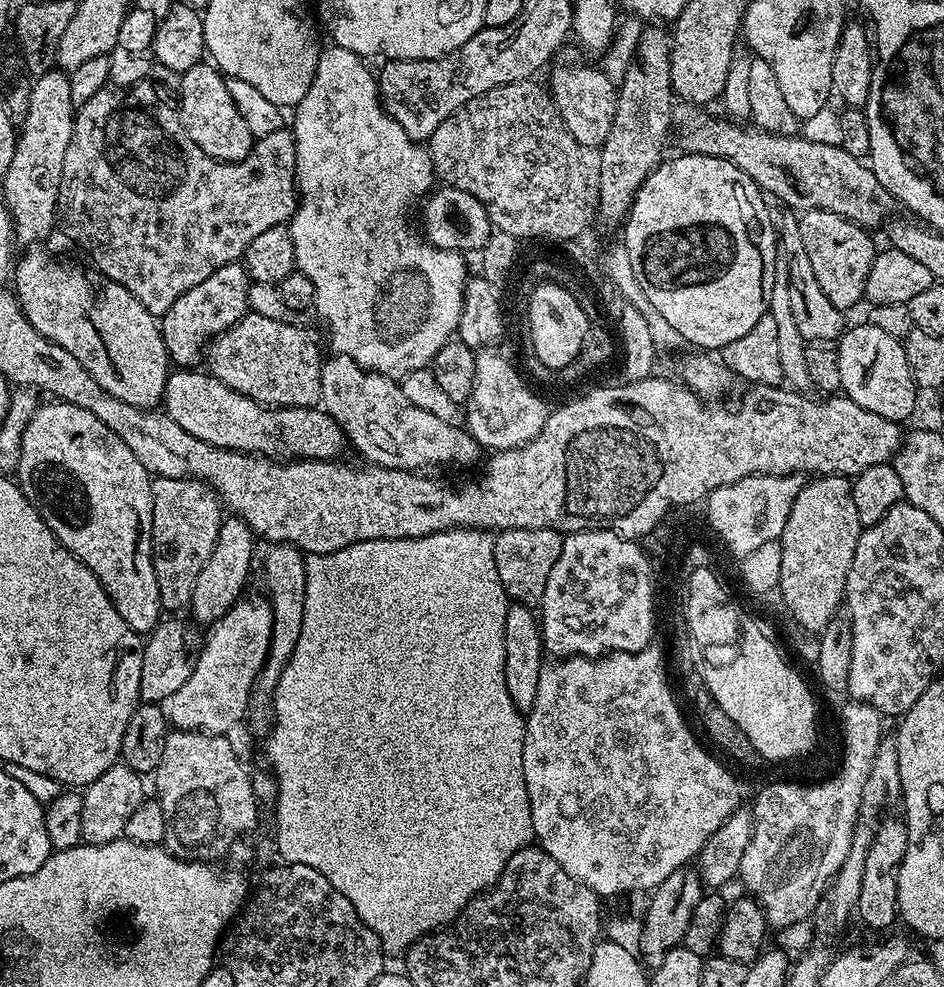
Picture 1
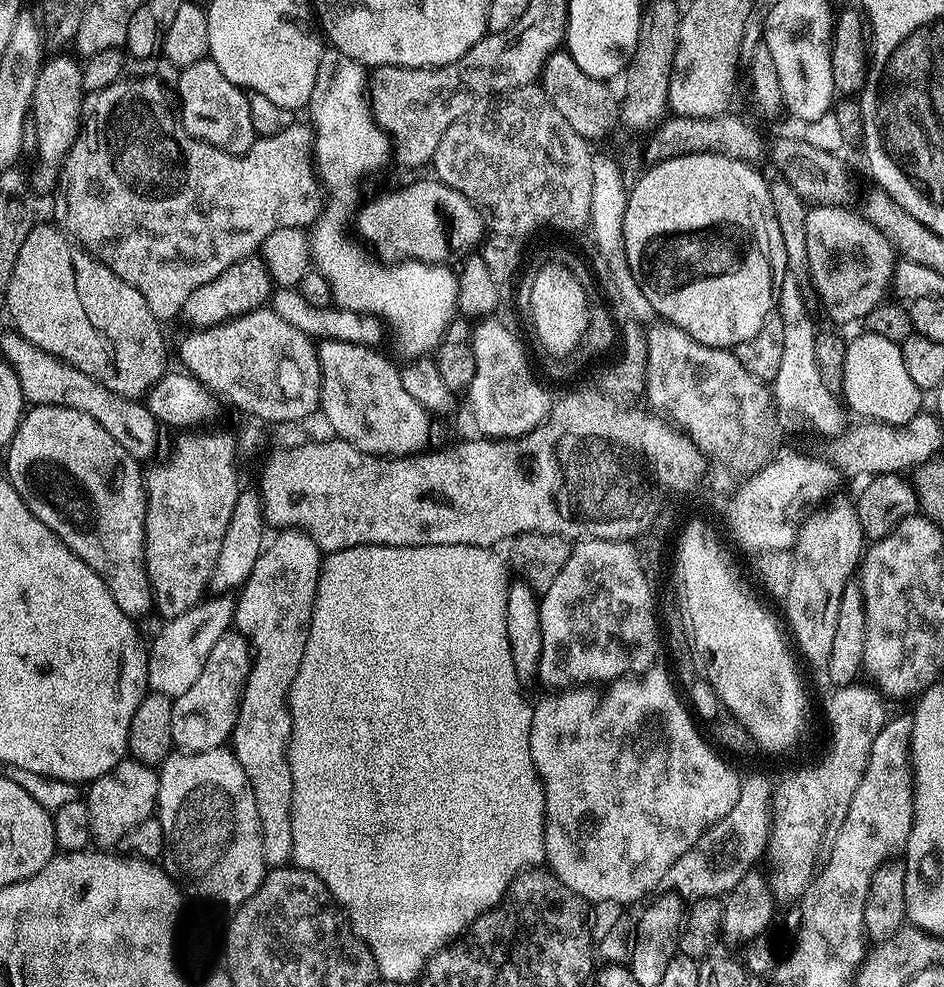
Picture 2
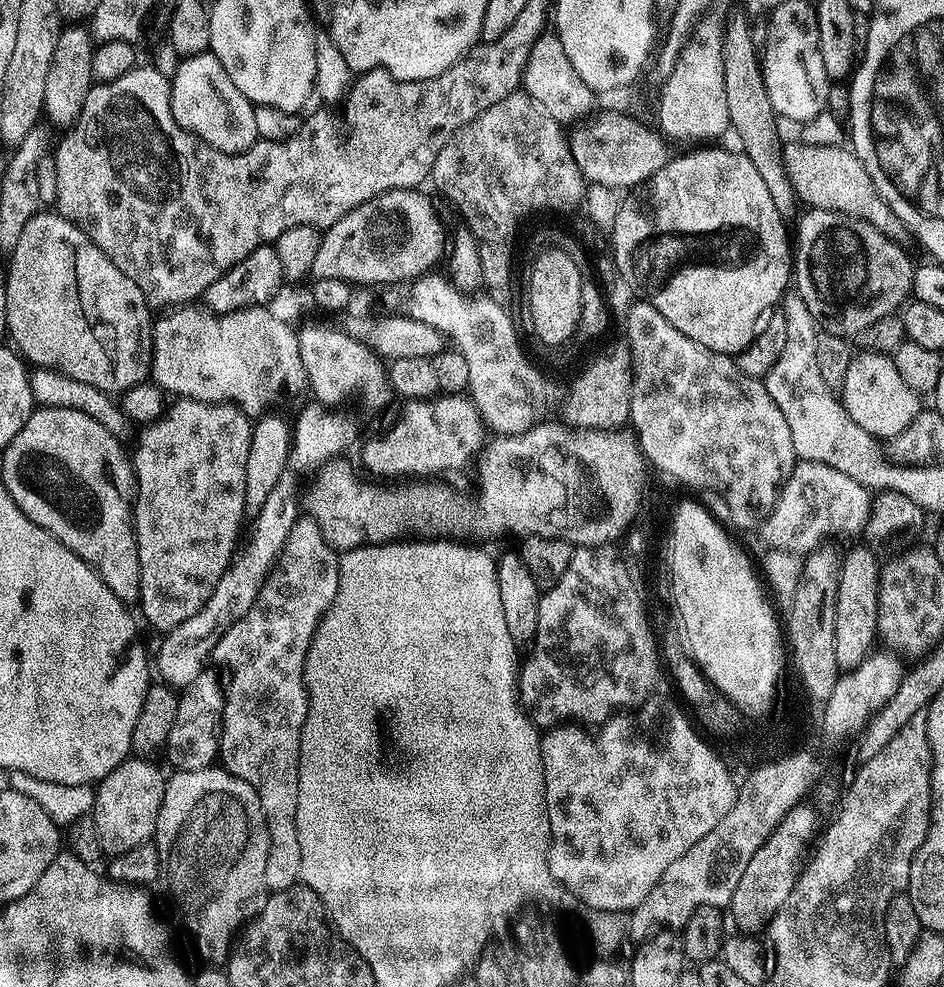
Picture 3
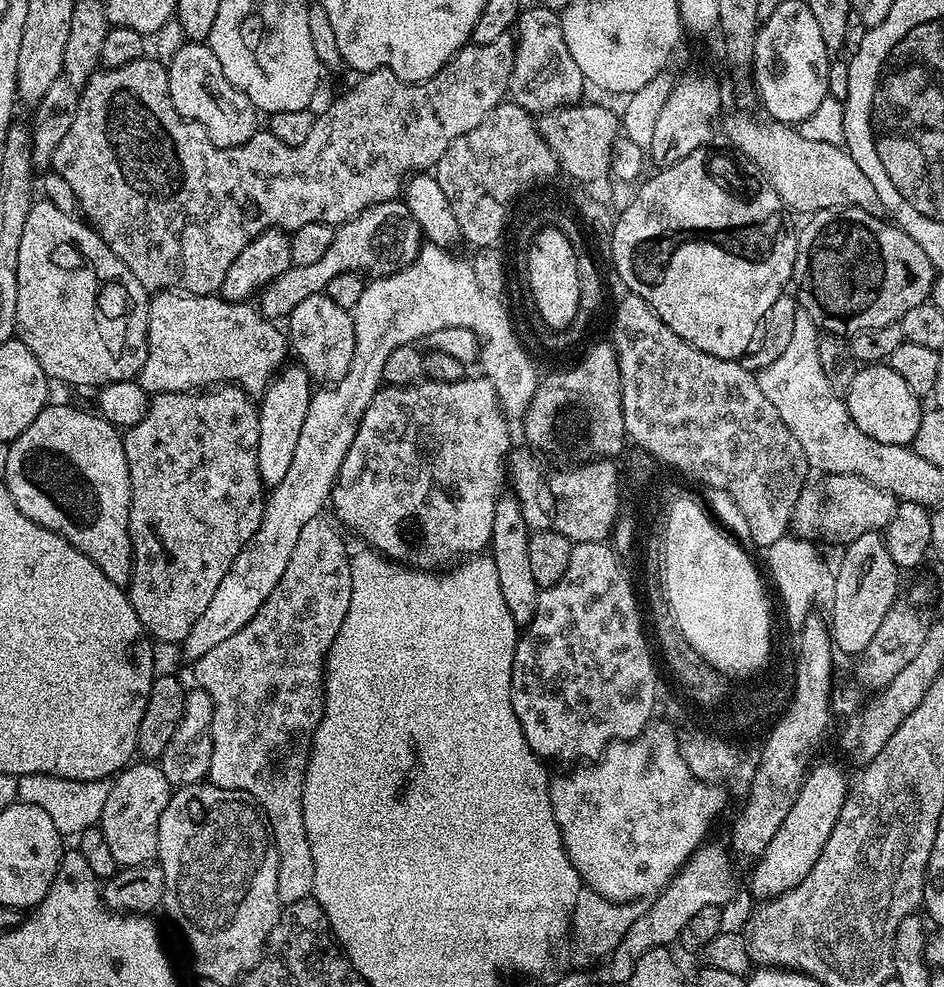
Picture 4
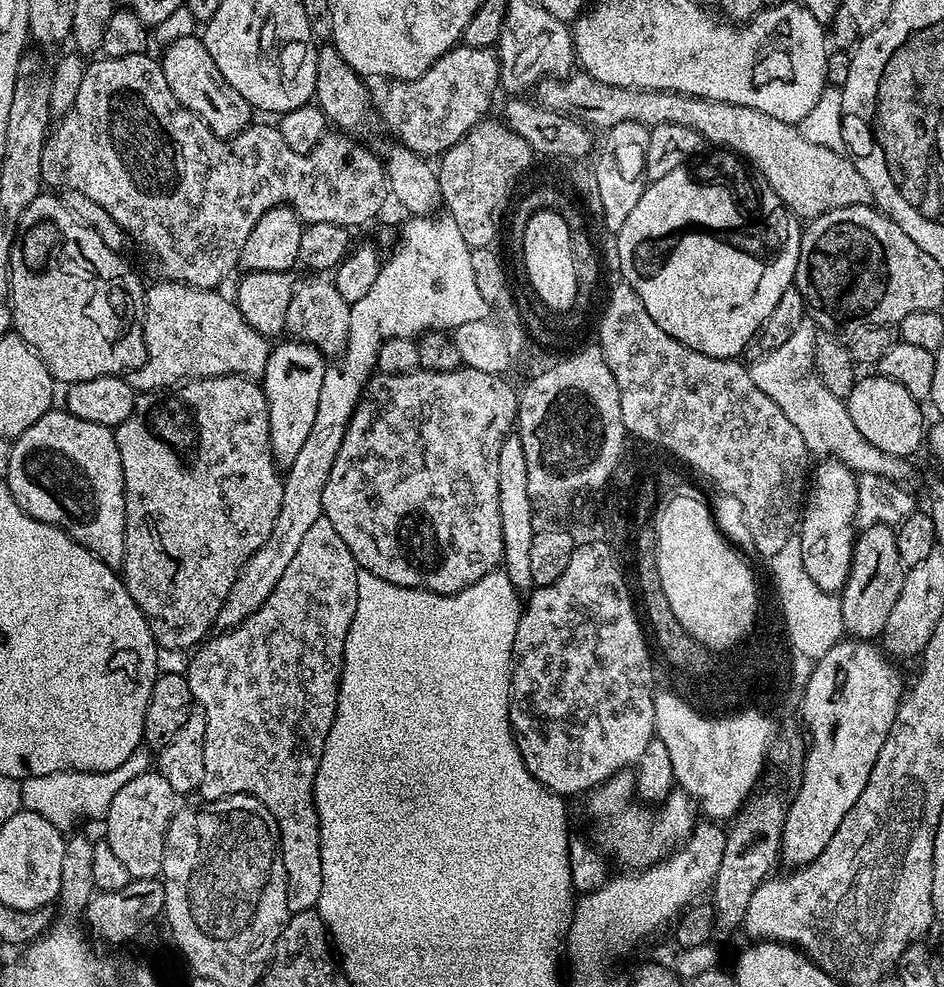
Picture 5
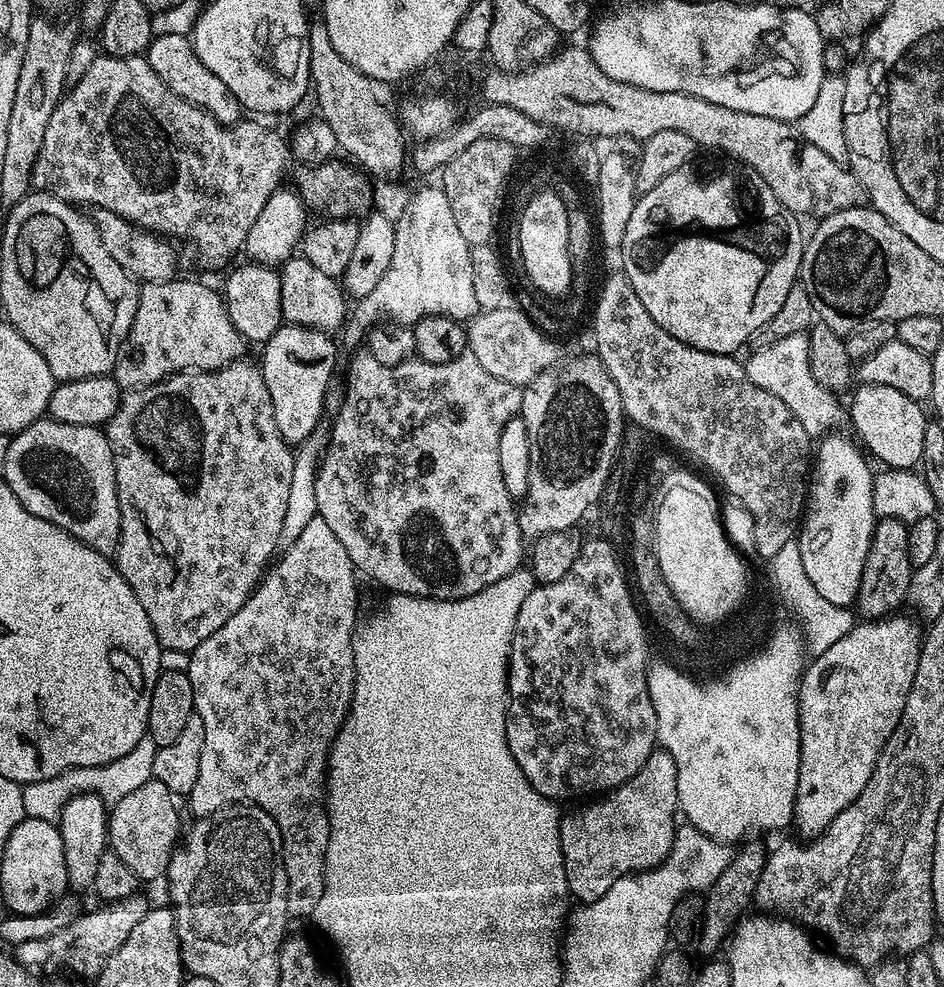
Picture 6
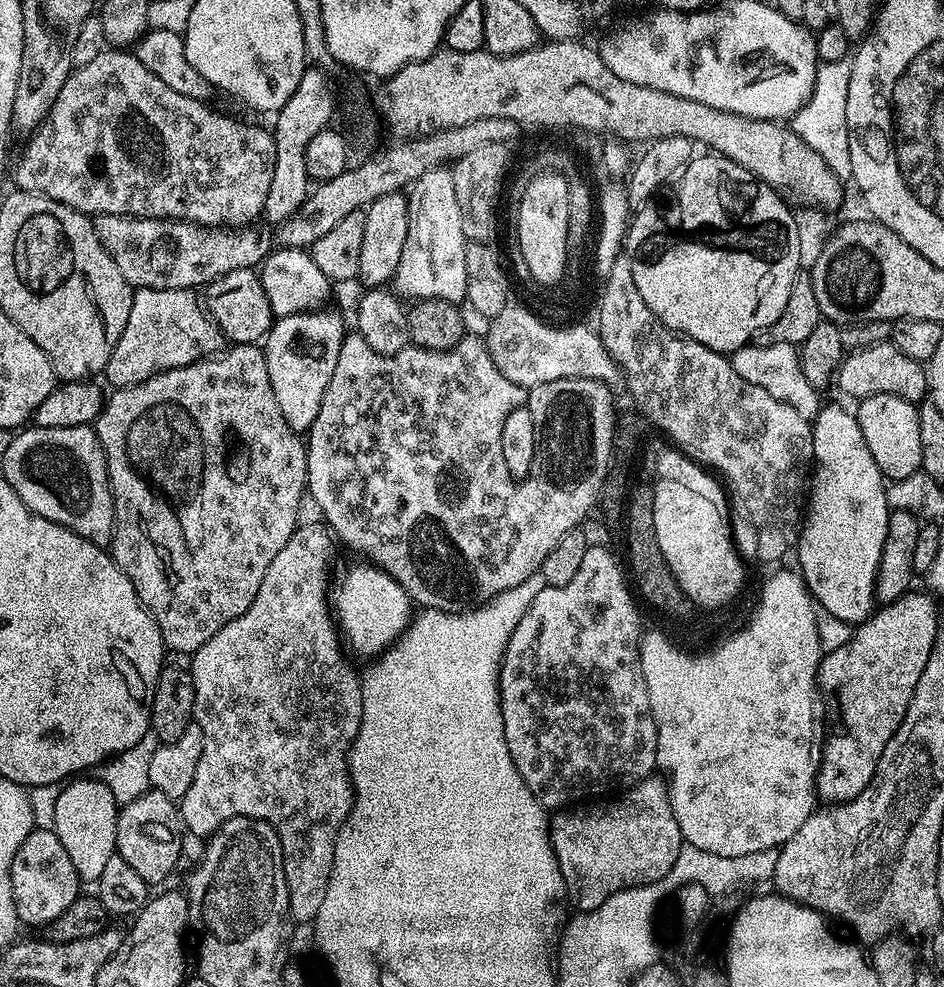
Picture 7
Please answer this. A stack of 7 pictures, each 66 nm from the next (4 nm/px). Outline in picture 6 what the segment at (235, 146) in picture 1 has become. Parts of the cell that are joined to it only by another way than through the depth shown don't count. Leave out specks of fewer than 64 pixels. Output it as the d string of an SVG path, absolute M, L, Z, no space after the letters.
M182 34L153 36L146 58L154 74L158 74L158 78L162 78L162 82L166 82L166 86L174 90L174 94L178 94L178 98L198 106L203 112L208 112L219 124L240 123L242 109L238 98L234 98L233 92L222 82L222 78L210 71L202 62L202 58L198 58L189 37Z

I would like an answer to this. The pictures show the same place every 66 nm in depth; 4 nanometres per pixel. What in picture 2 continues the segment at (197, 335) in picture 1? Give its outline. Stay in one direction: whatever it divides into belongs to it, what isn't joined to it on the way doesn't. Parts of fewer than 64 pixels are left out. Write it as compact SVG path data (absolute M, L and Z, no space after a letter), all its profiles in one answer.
M259 255L247 256L246 259L230 266L230 270L222 270L222 274L214 278L214 282L206 282L206 286L198 286L198 290L194 290L190 298L186 298L182 316L192 323L193 329L213 328L242 314L265 307L273 291L274 285L270 274L264 268L263 260Z

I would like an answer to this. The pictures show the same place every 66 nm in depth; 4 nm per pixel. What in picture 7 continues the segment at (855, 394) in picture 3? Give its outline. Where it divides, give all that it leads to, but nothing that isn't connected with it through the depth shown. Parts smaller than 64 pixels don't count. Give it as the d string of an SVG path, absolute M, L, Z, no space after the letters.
M894 394L865 396L857 404L860 405L855 405L854 411L858 426L862 426L862 438L866 438L866 446L870 446L870 454L874 454L874 462L878 462L885 481L910 478L910 474L921 471L922 441L918 435L917 405Z

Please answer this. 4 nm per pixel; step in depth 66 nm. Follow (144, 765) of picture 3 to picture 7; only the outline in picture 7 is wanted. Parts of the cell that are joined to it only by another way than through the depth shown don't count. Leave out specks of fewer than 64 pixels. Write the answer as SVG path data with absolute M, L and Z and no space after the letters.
M150 790L134 802L120 808L118 834L116 835L116 851L131 868L142 874L149 886L160 884L176 868L180 860L180 832L182 821L178 811L177 801L171 800L166 794Z

